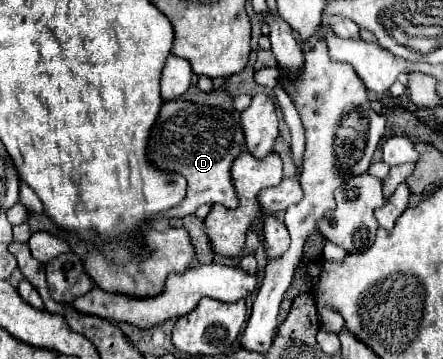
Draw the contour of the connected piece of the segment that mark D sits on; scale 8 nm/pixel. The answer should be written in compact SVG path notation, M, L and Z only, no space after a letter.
M168 101L162 105L160 117L152 129L152 139L148 147L150 161L156 163L164 171L176 171L188 179L188 193L186 201L180 203L180 207L174 207L172 211L166 211L158 217L154 217L150 223L162 219L162 217L186 217L194 213L200 205L224 205L228 209L238 207L236 189L232 183L230 167L232 161L242 153L244 147L244 131L240 127L238 115L214 107L214 105L198 105L192 101Z

